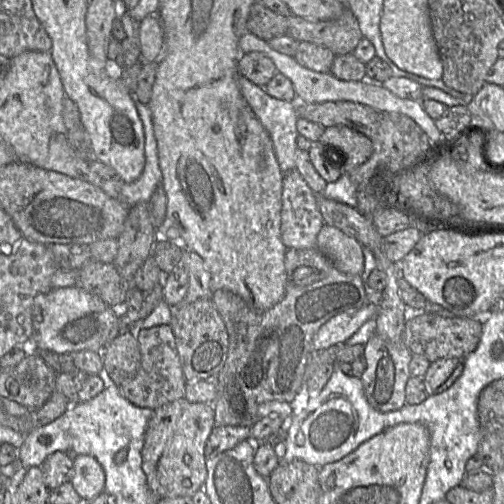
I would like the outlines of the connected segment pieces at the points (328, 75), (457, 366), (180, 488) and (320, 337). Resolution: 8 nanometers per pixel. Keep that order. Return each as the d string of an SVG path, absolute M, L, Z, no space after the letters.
M248 32L239 40L241 54L249 52L261 52L271 58L277 71L285 75L293 84L297 101L300 103L323 103L328 101L351 101L372 107L379 112L397 112L413 119L426 133L431 143L442 139L442 134L433 120L424 110L421 101L402 99L379 83L369 80L344 81L336 78L331 72L320 73L301 66L292 56L279 53L274 50L267 41Z
M444 358L430 363L423 379L432 394L448 389L464 369L463 359Z
M181 398L154 410L145 433L142 469L146 474L148 486L155 496L158 498L193 497L199 489L203 489L207 478L205 447L214 426L214 404L194 403Z
M365 303L357 309L342 312L325 322L312 340L313 352L345 344L367 320L375 318L378 306Z

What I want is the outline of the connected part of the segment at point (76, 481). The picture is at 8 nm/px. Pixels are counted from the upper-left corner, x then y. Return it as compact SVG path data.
M91 455L72 456L74 475L70 483L84 501L91 501L105 489L105 471L99 461Z

